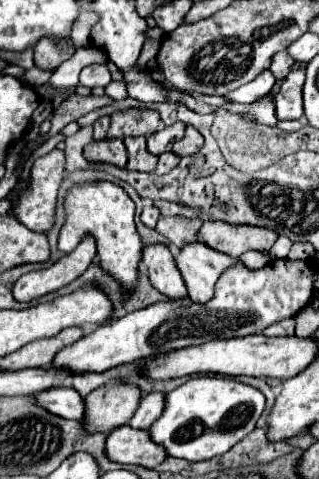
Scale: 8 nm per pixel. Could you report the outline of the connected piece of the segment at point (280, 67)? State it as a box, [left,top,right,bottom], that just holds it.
[270,51,296,100]

